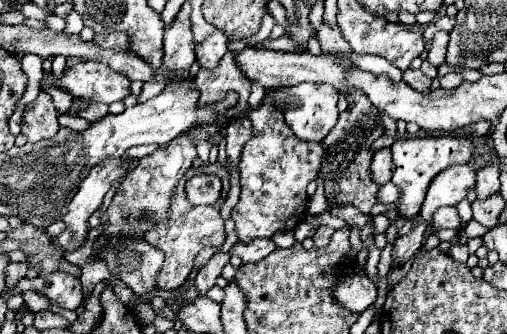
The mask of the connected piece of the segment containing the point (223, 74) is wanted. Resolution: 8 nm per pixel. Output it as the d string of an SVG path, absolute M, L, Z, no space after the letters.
M232 52L228 56L224 56L224 60L220 60L220 68L216 68L216 72L204 72L200 68L198 76L194 78L194 86L200 92L198 108L214 106L222 98L226 98L228 92L236 92L238 102L232 108L228 108L224 114L240 116L240 114L246 114L250 110L248 98L250 98L252 82L236 68Z

